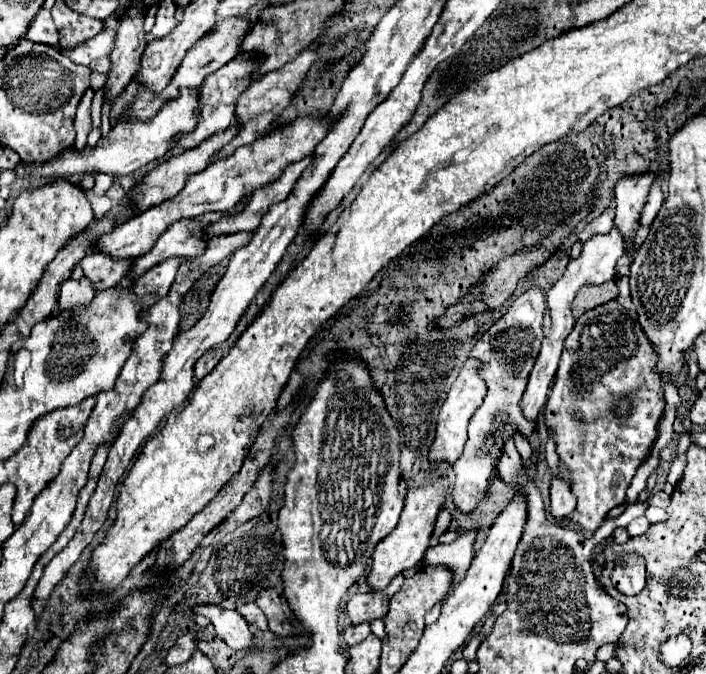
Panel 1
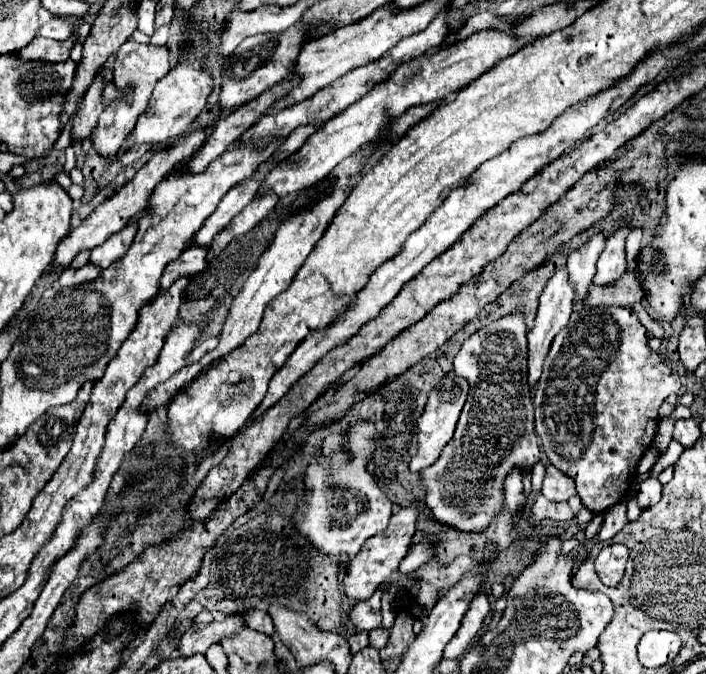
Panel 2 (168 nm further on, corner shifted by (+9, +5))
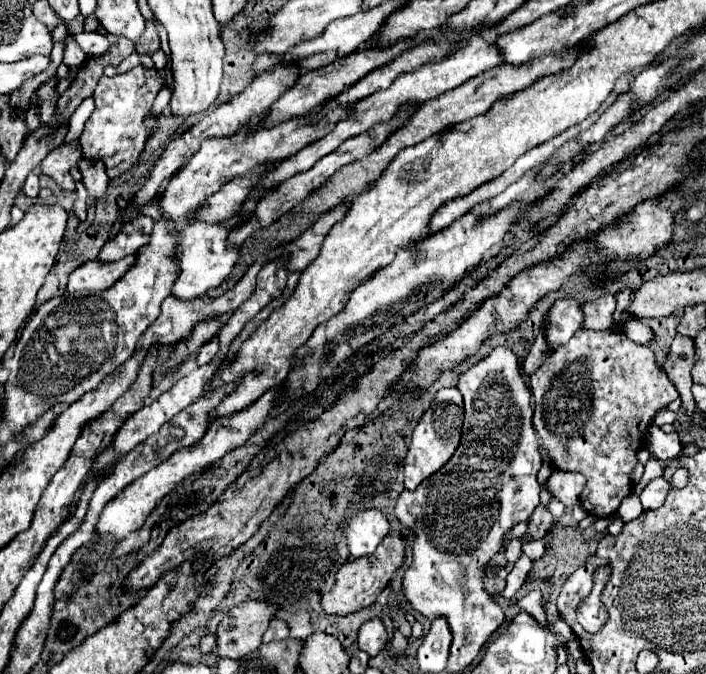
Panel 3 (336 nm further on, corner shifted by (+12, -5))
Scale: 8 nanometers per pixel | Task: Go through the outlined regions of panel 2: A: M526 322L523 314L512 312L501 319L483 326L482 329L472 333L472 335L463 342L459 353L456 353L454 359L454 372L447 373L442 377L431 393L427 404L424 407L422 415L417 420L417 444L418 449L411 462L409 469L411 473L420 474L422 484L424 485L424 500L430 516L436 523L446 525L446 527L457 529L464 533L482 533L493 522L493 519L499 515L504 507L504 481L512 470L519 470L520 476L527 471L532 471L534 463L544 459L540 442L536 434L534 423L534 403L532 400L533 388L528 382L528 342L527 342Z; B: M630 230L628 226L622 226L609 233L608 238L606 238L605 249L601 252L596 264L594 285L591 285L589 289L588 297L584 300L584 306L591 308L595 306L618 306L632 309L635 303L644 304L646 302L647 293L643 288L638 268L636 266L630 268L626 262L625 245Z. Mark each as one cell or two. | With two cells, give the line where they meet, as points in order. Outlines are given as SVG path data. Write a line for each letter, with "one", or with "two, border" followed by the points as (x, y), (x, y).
A: two, border (453, 372), (468, 383), (467, 395), (451, 438), (434, 462), (420, 473)
B: two, border (629, 267), (611, 284), (604, 286), (594, 285)

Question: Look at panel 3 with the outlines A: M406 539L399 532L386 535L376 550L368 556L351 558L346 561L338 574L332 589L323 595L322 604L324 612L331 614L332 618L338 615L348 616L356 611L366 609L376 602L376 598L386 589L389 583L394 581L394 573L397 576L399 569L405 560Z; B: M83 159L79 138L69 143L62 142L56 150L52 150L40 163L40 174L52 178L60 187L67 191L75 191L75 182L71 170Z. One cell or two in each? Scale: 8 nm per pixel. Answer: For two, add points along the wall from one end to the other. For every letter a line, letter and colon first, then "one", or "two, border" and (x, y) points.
A: one
B: one

